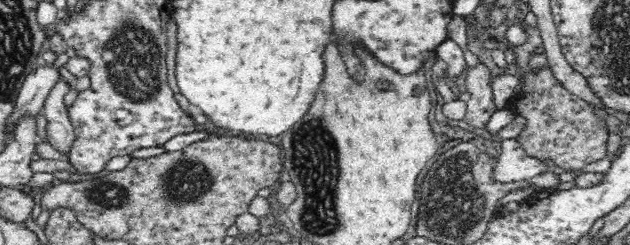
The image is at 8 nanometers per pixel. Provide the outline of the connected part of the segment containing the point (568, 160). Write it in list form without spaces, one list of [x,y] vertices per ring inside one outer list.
[[[524,20],[519,24],[526,33],[526,40],[521,45],[513,46],[516,74],[520,78],[517,92],[512,94],[510,102],[504,109],[510,110],[514,116],[525,118],[526,124],[520,134],[514,138],[527,156],[541,162],[553,162],[556,167],[565,171],[580,171],[587,165],[607,158],[608,125],[594,113],[582,99],[572,95],[567,88],[555,79],[549,64],[540,68],[530,66],[530,58],[534,50],[543,43],[539,28]]]

